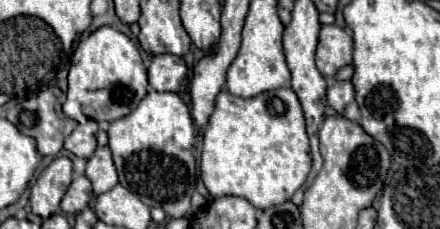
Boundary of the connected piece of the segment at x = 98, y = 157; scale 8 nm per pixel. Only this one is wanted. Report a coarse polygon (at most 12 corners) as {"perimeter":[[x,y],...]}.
{"perimeter":[[96,148],[86,176],[96,196],[118,184],[112,152]]}

